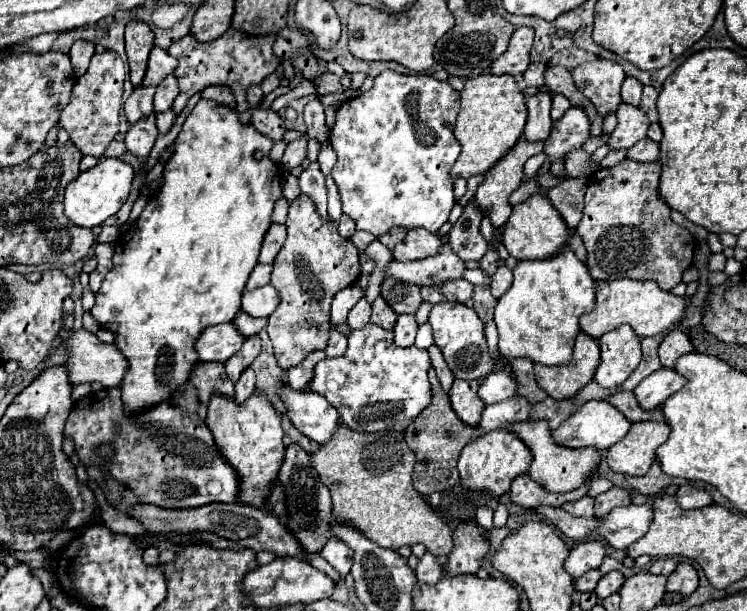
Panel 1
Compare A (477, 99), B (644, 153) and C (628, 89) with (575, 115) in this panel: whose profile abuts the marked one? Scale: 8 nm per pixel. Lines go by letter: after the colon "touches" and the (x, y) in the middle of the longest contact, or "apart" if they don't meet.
A: apart
B: apart
C: apart

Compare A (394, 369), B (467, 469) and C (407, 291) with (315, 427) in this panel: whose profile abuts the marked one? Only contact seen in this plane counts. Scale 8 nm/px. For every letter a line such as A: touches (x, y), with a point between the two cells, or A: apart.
A: touches (327, 402)
B: apart
C: apart

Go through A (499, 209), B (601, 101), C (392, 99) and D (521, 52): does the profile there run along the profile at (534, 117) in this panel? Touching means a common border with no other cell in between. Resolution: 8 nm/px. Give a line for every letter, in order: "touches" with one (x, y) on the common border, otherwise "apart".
A: touches (531, 141)
B: apart
C: apart
D: apart

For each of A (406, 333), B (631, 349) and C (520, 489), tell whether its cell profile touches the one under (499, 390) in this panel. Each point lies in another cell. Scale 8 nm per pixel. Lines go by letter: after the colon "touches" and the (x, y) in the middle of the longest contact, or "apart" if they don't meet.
A: apart
B: apart
C: apart

